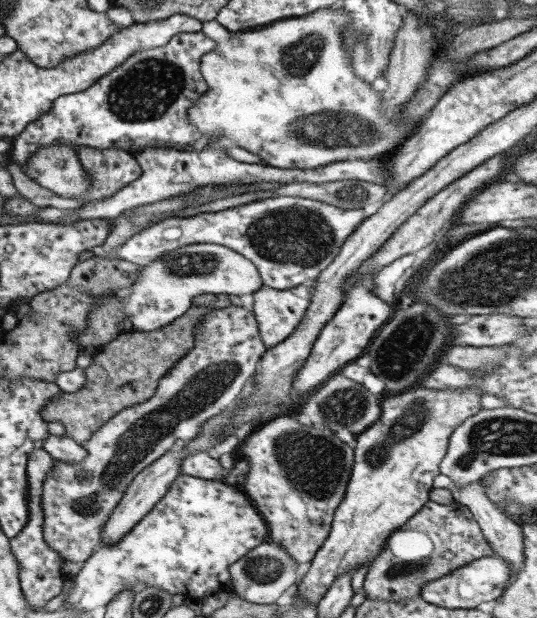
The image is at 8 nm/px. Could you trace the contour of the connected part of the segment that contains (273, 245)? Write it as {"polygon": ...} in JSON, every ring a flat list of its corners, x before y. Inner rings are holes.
{"polygon":[[295,196,269,197,266,199,260,199,259,201,252,201,250,203,242,204,237,207,231,207,229,209,221,210,218,212,198,213,193,217,170,217,168,219,164,219,159,223,154,223,154,225,146,227,146,229,142,229,138,234,132,236,130,240,127,240,122,246,113,248,113,250,108,251,112,252,112,256,114,256,114,258,118,258,118,260,130,261,130,263,136,264,142,268,146,267,146,265,150,263,154,263,155,260,158,260,167,252,172,252,173,250,177,250,177,248,182,248,183,246,188,246,189,244,200,244,201,242,221,244,222,246,234,249,236,252,242,254,242,256,245,256,248,260,251,260,258,269,260,278,262,278,263,286,270,286,274,288,274,290,290,290,290,288,305,285,309,282,314,282,316,277,322,273,322,270,326,269,328,266,331,266,332,261,336,258,336,256,338,256,341,246,347,241,347,238,358,228,358,226,360,226,360,223,364,222,364,220,366,220,369,215,369,212,364,214,364,209,344,210,343,208,338,208,333,204,326,204,325,202,320,202,320,200,312,200,311,198]]}

